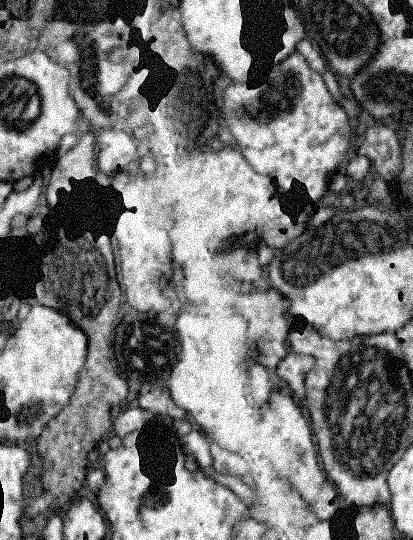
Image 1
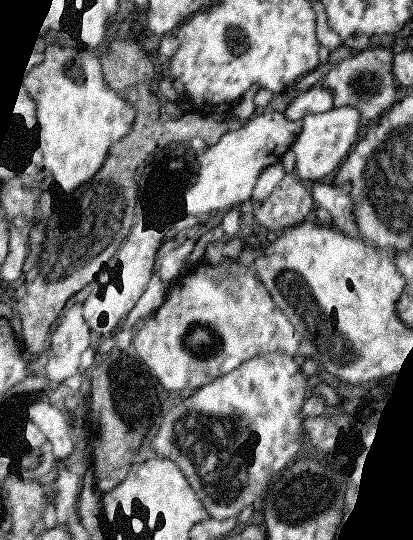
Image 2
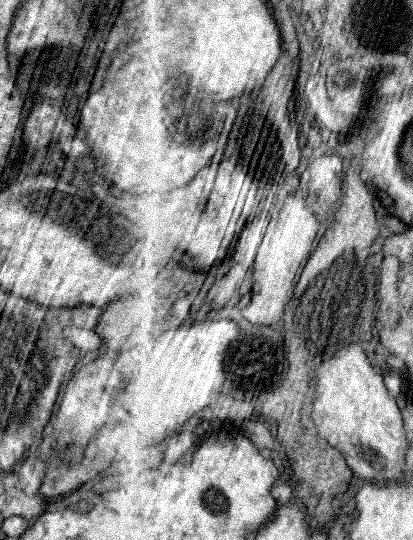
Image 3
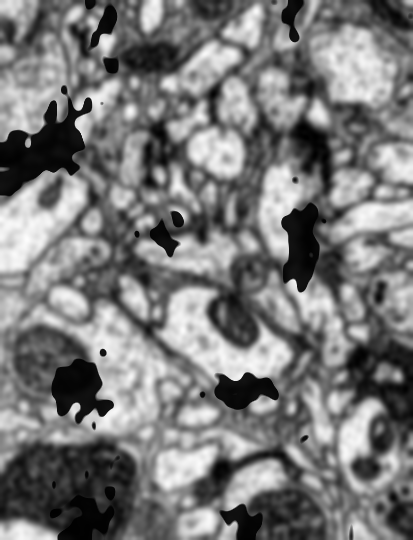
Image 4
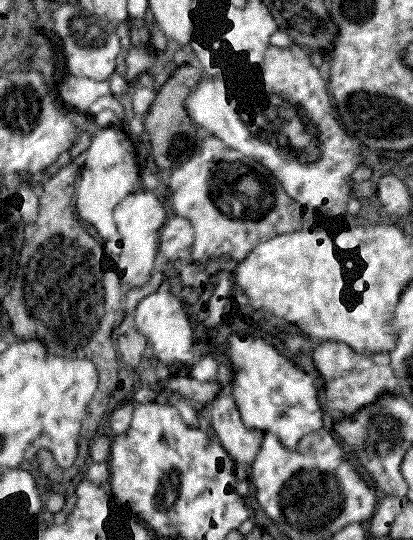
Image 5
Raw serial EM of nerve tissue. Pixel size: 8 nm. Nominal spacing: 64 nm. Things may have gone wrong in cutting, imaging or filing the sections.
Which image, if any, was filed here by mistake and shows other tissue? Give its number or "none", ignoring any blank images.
4

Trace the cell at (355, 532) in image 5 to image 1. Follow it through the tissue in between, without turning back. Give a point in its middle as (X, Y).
(284, 433)

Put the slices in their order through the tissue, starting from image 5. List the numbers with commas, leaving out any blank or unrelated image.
5, 2, 3, 1

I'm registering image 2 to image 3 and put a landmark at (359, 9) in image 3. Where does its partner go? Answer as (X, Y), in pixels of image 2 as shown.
(3, 524)

